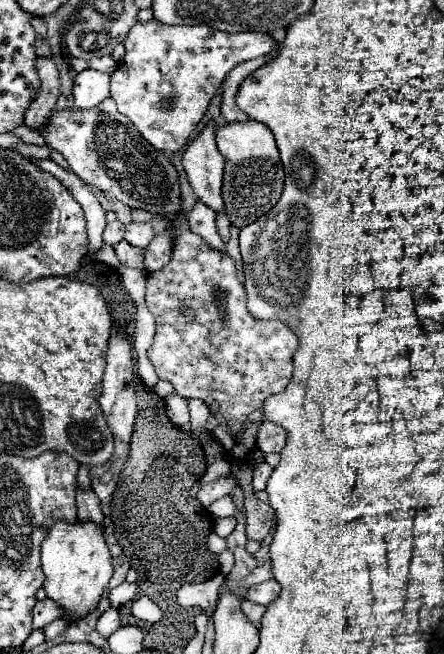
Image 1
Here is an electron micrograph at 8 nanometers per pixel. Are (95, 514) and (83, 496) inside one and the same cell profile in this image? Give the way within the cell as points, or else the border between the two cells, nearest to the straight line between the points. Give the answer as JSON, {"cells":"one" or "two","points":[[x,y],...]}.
{"cells":"one","points":[[92,503]]}

